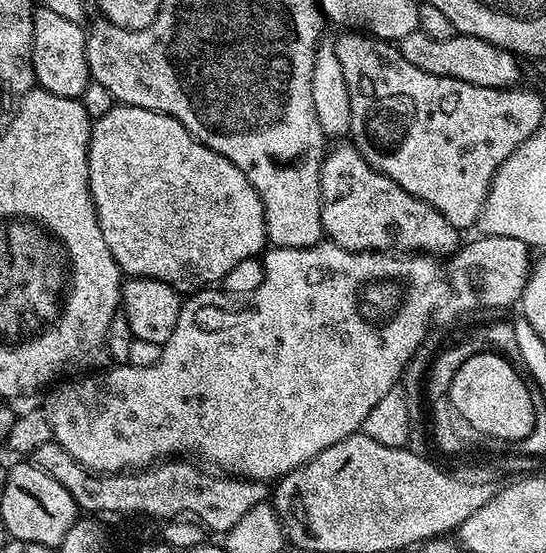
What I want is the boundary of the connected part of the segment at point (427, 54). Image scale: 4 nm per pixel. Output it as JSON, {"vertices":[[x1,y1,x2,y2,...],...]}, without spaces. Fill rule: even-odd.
{"vertices":[[423,30,408,32,408,36,397,39,398,51,408,64,416,64,423,72,432,72,432,76,448,76,464,80,473,86,496,86,514,88,519,85,518,77,522,70,518,67,519,59,510,51,488,44,476,36,455,33,452,40,432,40]]}

